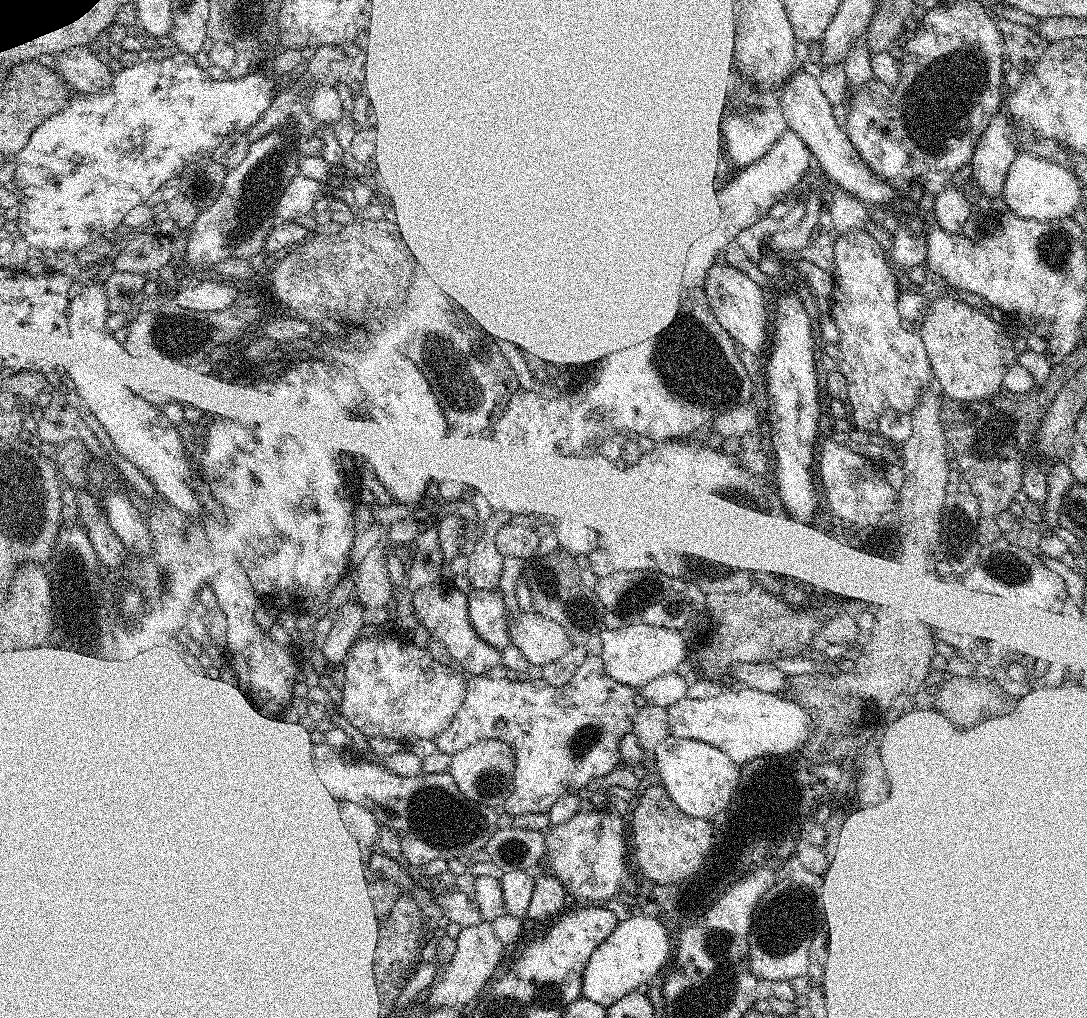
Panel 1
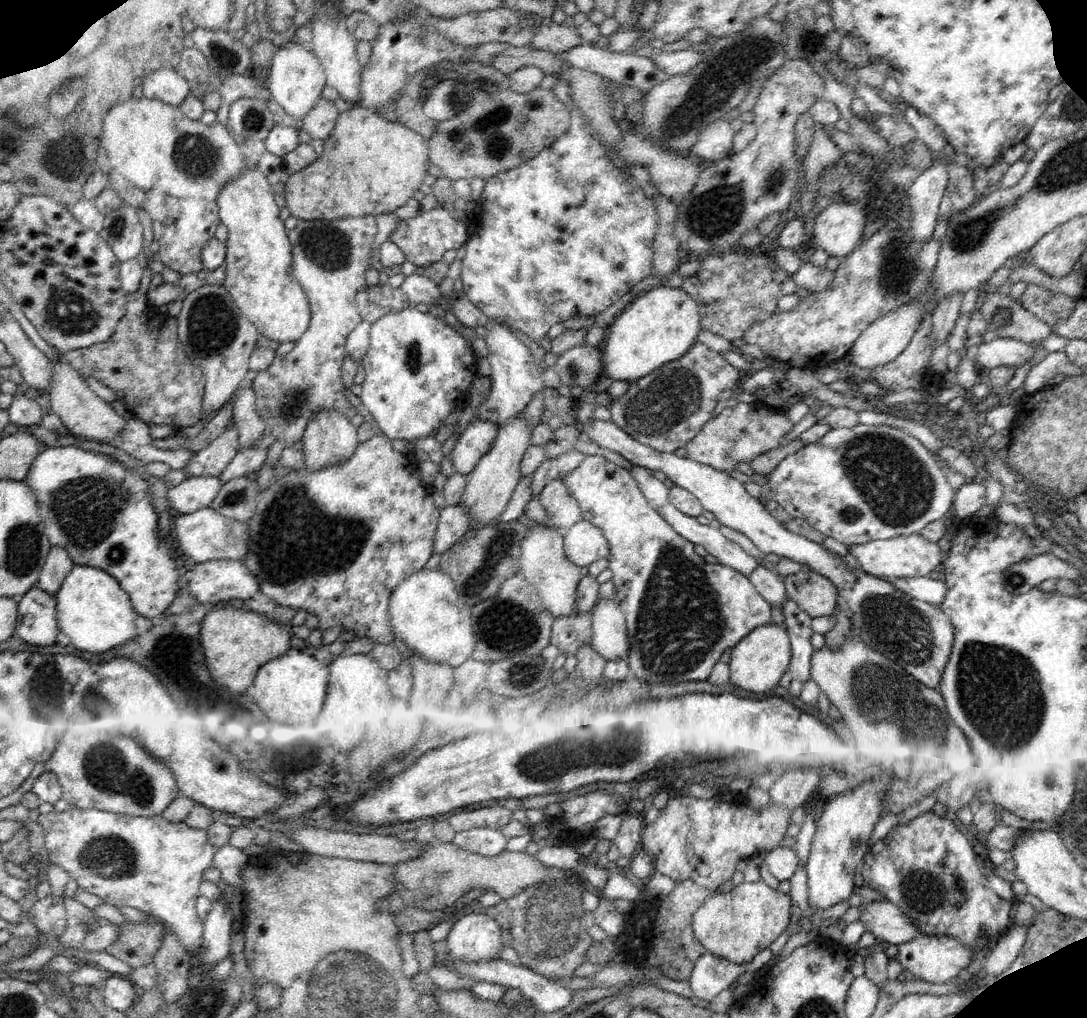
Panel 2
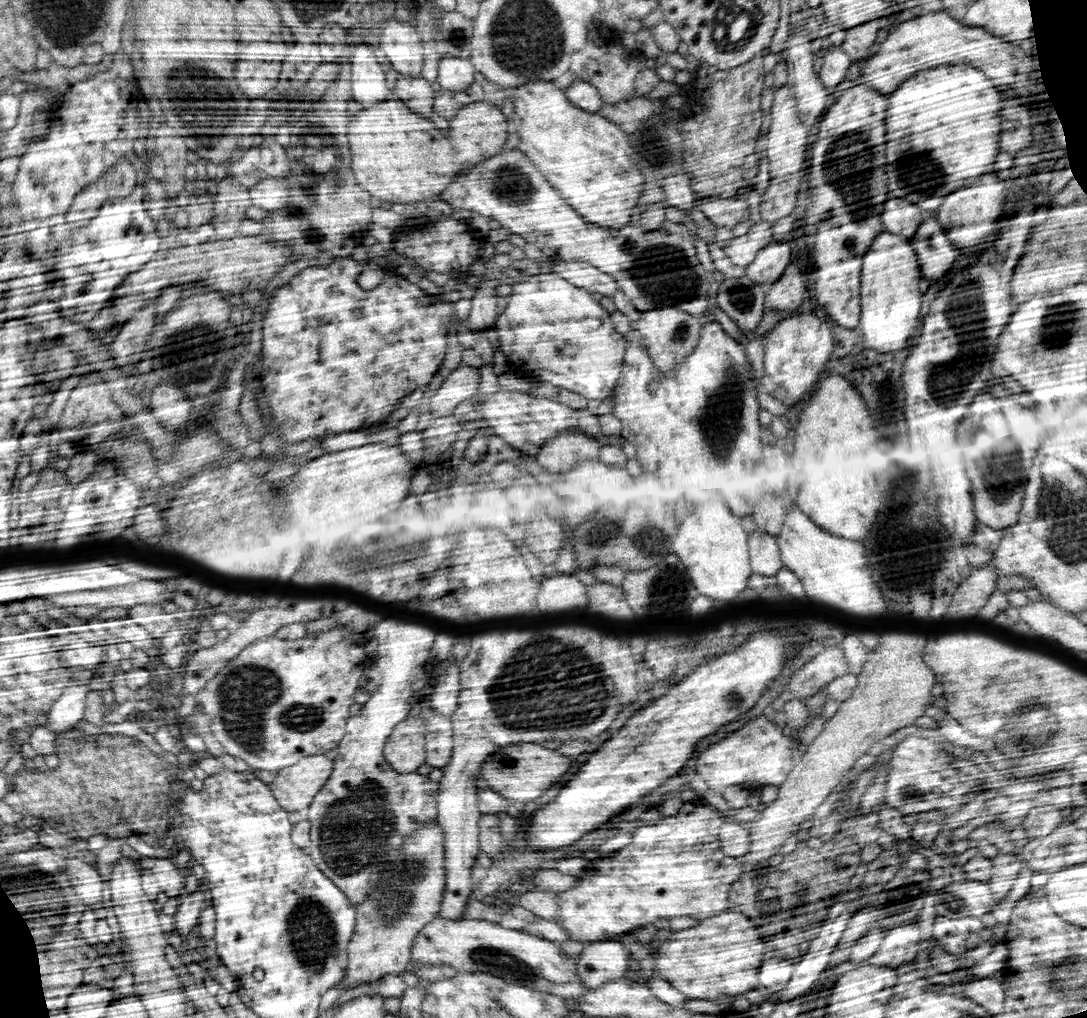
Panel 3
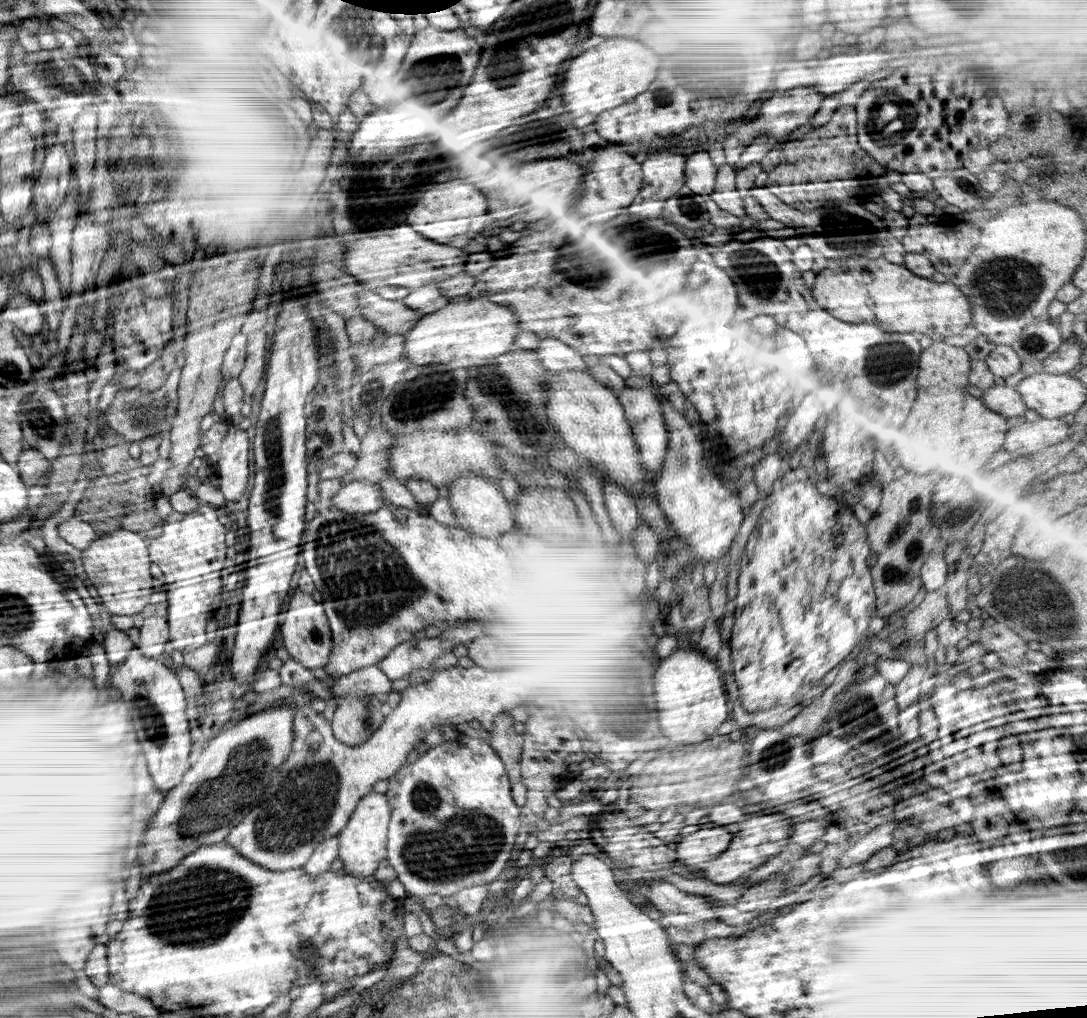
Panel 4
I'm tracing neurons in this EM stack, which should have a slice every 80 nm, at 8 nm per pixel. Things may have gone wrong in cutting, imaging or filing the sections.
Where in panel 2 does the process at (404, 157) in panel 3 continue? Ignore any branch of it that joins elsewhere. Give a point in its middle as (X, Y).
(368, 166)

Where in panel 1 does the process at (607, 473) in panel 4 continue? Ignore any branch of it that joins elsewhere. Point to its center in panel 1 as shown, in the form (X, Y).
(542, 641)

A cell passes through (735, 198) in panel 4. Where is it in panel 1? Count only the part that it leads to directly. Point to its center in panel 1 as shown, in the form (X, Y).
(488, 895)

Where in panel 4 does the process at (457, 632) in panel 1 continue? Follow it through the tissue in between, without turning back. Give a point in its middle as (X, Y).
(714, 521)

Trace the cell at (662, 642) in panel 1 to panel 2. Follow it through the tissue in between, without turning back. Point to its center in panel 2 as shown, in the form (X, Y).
(428, 615)

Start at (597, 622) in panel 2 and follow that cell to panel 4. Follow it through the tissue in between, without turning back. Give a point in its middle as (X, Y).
(353, 496)

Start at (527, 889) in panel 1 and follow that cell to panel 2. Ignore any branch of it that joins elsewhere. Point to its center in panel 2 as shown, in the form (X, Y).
(191, 494)

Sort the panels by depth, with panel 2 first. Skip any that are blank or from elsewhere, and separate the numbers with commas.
2, 4, 3, 1

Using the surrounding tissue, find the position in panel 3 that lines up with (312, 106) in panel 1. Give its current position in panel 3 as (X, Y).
(89, 576)

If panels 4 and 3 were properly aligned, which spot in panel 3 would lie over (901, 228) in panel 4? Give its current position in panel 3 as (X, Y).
(632, 89)

